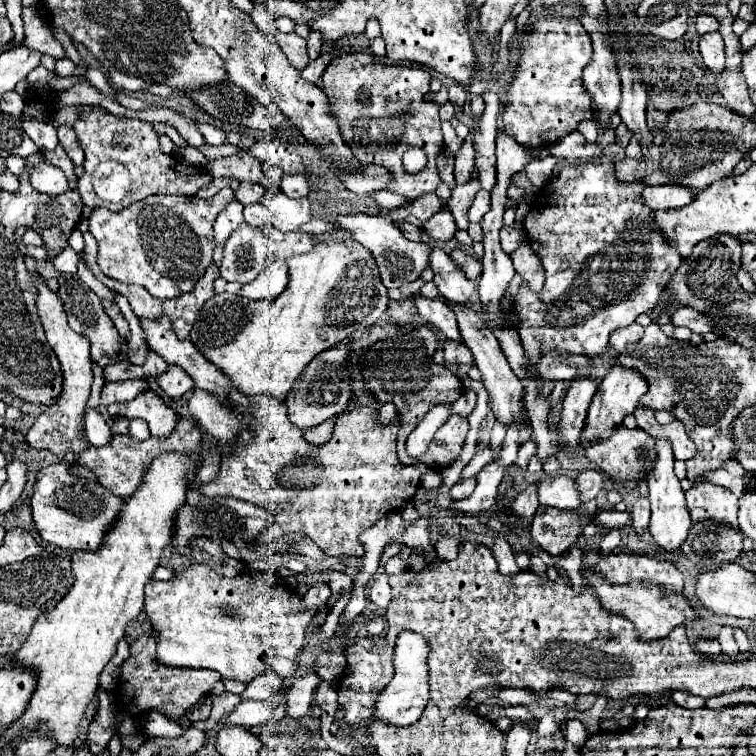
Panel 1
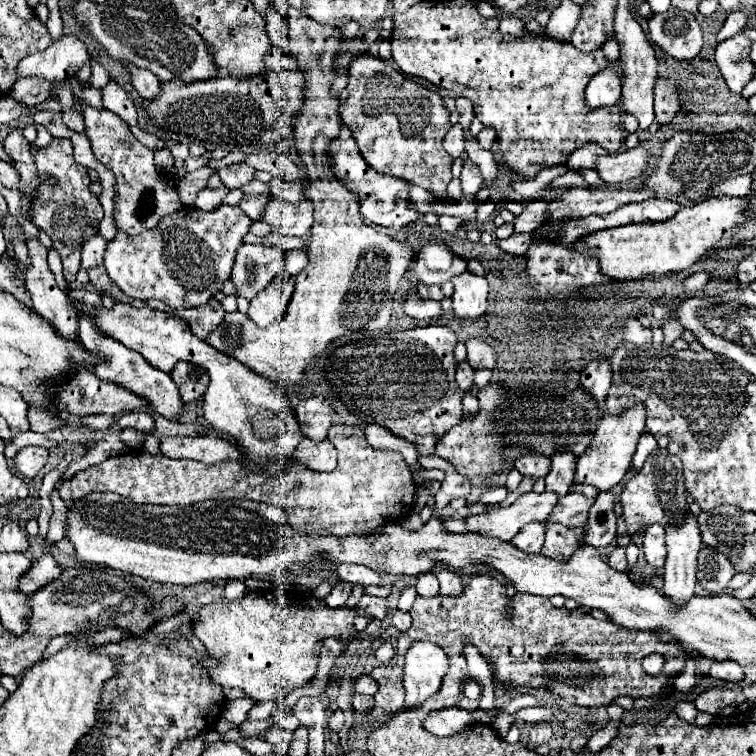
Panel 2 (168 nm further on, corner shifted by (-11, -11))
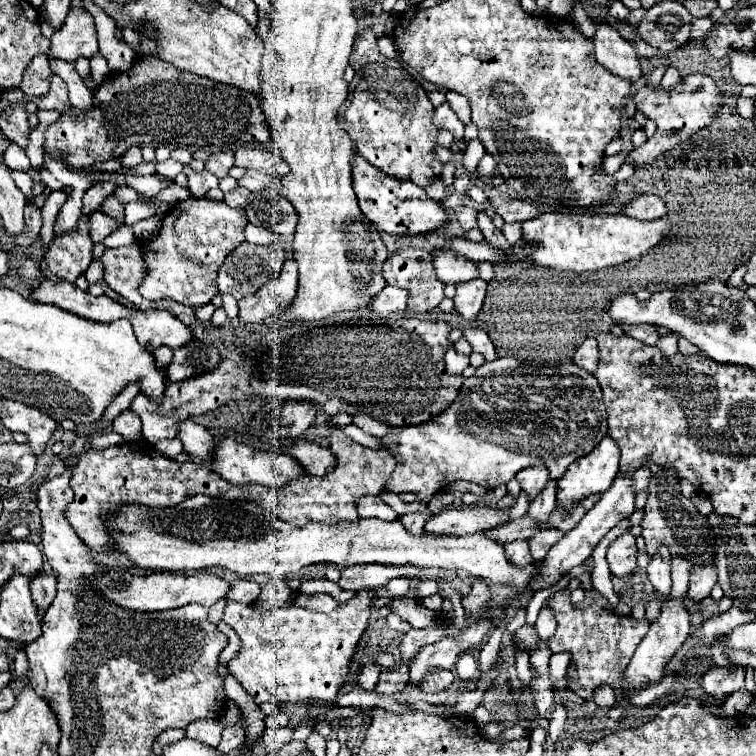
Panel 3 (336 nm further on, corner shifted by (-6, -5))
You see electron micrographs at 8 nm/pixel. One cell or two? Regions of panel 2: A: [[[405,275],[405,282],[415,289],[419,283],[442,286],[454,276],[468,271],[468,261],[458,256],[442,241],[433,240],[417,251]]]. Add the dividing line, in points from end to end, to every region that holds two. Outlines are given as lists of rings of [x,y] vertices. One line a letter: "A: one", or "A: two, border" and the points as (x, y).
A: one

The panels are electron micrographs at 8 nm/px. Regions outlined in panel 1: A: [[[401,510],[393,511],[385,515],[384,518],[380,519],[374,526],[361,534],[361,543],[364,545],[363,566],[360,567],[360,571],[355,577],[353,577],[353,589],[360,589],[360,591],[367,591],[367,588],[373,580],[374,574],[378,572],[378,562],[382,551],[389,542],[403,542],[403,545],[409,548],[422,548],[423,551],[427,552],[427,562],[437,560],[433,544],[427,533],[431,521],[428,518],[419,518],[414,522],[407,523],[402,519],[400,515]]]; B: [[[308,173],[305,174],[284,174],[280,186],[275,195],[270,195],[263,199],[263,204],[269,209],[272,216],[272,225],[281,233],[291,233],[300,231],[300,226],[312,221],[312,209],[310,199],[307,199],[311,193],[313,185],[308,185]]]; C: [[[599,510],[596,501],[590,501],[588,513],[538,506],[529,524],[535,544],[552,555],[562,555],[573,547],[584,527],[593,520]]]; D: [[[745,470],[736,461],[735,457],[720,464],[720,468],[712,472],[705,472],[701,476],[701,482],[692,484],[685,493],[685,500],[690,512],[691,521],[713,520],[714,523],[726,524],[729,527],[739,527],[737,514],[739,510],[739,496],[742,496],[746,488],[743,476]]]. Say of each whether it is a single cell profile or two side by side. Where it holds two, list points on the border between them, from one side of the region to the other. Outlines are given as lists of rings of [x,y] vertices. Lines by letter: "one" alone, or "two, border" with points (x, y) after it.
A: one
B: two, border (277, 190), (282, 191), (291, 198), (306, 197)
C: one
D: two, border (702, 481), (720, 484), (729, 488), (738, 496)

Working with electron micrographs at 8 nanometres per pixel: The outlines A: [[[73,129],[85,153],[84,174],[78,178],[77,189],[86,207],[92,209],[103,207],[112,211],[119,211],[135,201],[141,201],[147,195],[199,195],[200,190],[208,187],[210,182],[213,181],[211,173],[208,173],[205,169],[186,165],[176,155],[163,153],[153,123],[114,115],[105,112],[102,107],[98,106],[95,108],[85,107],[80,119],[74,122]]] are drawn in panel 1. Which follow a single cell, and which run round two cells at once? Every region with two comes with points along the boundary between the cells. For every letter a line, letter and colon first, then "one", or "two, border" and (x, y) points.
A: one

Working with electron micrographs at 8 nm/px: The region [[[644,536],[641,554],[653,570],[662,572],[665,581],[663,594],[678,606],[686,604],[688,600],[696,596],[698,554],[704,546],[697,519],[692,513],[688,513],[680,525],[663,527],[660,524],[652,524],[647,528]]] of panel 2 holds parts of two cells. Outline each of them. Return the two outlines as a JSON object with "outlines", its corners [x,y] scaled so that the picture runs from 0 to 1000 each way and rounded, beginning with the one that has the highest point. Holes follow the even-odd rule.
{"outlines":[[[[915,679],[907,680],[905,689],[899,694],[884,694],[878,697],[878,701],[881,701],[881,726],[884,731],[878,755],[876,757],[877,767],[880,769],[877,786],[884,794],[889,794],[892,799],[899,802],[921,788],[923,733],[926,733],[926,728],[930,726],[931,721],[922,687]]],[[[862,693],[856,698],[852,709],[848,724],[849,735],[864,754],[877,757],[884,731],[881,726],[881,701],[873,693]]]]}

